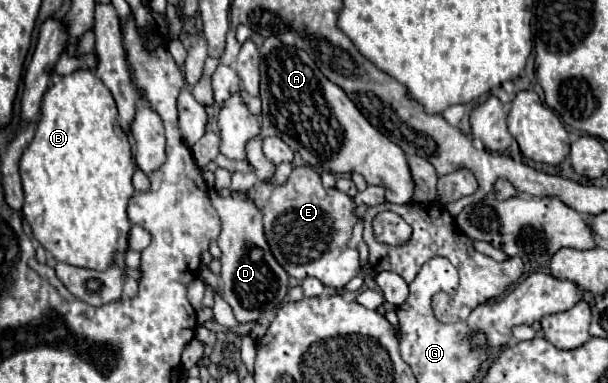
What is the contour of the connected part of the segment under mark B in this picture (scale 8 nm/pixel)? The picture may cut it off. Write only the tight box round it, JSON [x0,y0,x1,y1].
[19,70,135,270]

